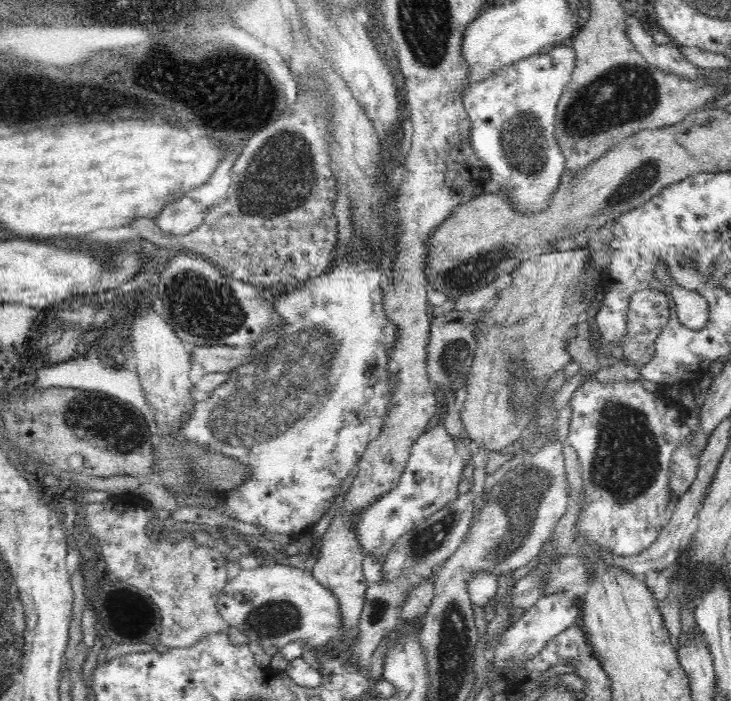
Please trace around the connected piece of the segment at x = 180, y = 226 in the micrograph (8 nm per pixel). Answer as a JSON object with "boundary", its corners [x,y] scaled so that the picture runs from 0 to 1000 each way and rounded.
{"boundary":[[[246,282],[246,285],[230,288],[211,317],[216,320],[224,334],[252,337],[269,327],[282,305],[285,305],[285,300],[274,297],[268,288],[263,288],[257,282]]]}

